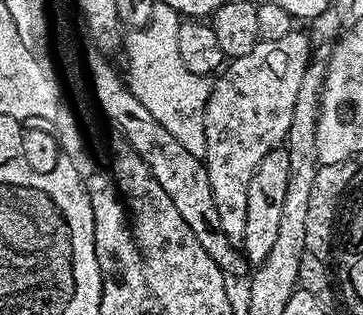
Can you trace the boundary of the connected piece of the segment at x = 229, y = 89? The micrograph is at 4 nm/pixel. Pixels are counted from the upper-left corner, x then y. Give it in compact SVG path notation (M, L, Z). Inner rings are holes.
M292 30L274 42L260 40L249 54L234 57L218 73L211 85L209 102L205 110L205 163L209 174L209 186L213 186L213 206L217 210L216 225L236 247L244 240L245 219L249 214L249 178L253 170L274 148L280 147L287 139L293 106L300 89L301 78L312 57L313 45L306 31Z

